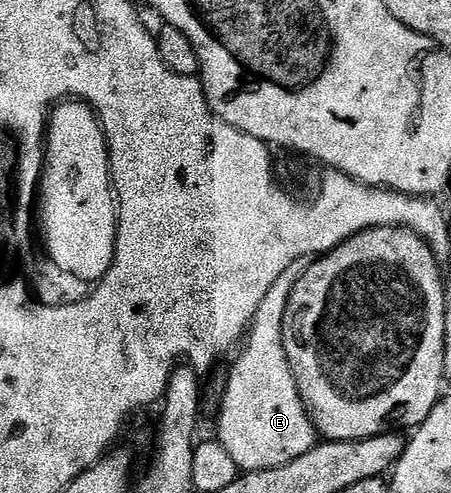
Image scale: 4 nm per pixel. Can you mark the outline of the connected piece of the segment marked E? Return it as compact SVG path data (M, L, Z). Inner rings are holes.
M296 259L262 297L258 313L246 332L244 352L236 359L228 375L228 388L220 403L220 435L218 441L234 457L241 472L265 471L302 457L318 442L318 432L312 416L304 406L290 361L284 348L284 318L286 305L294 285L304 276L305 260Z

